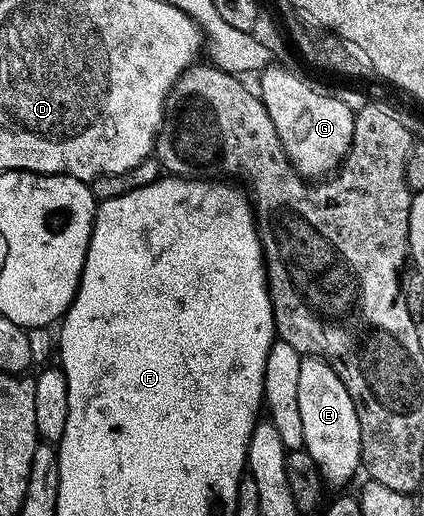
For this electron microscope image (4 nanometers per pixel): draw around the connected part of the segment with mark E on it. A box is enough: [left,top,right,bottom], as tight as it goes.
[300,358,362,488]

